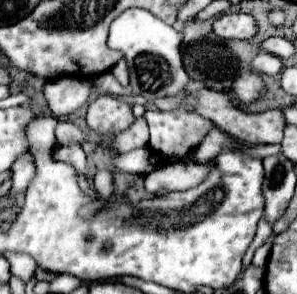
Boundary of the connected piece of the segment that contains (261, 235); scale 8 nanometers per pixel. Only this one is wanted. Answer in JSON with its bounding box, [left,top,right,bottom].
[243,220,271,268]

